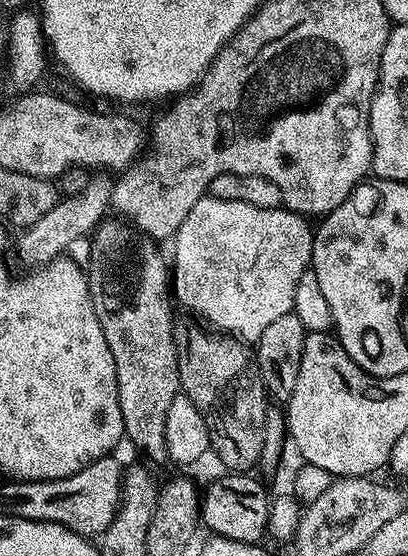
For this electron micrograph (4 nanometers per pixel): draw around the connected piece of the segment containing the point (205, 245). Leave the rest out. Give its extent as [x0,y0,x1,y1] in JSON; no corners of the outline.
[171,195,314,343]

